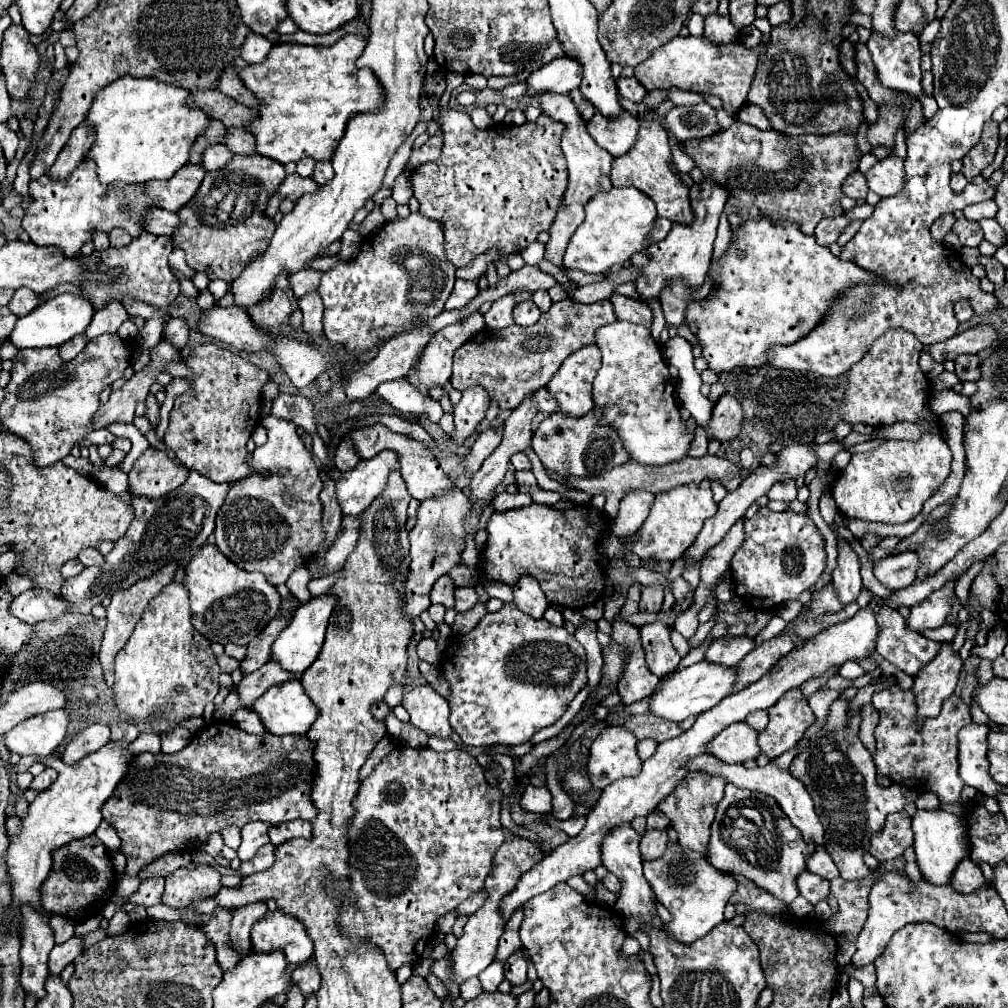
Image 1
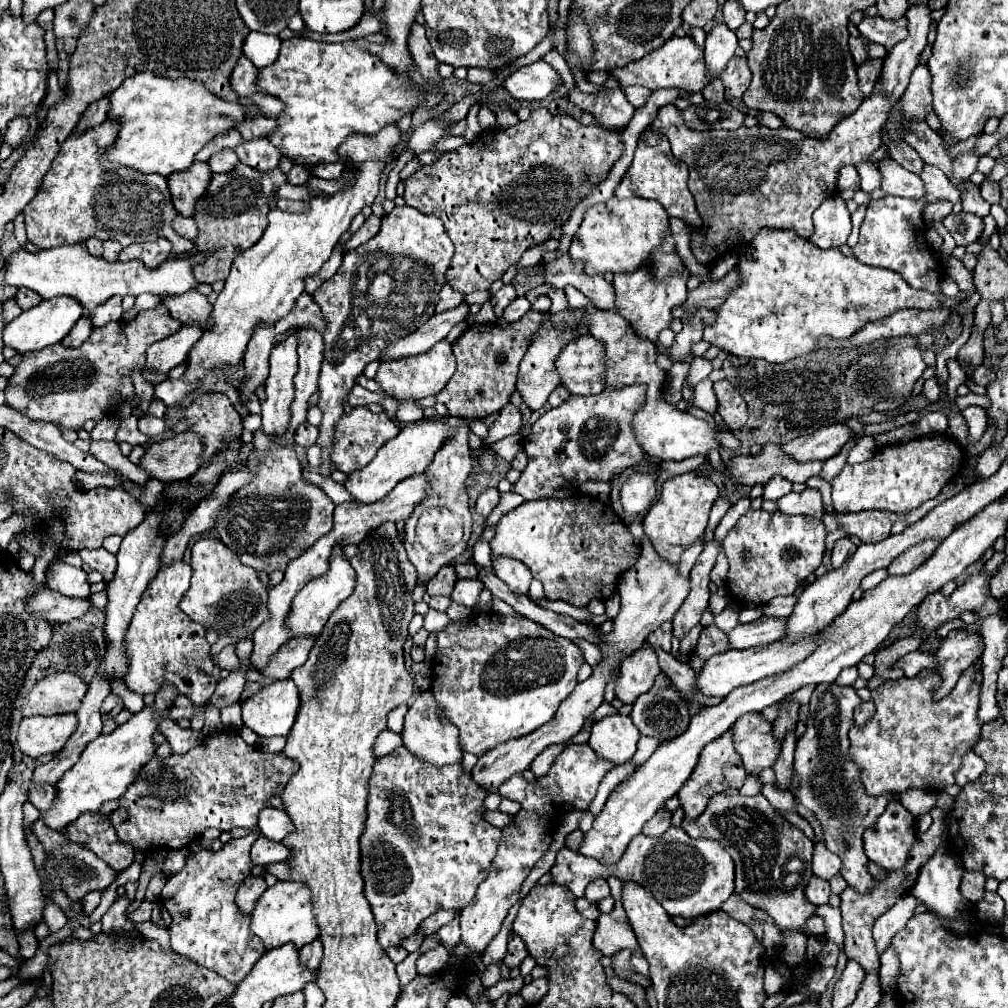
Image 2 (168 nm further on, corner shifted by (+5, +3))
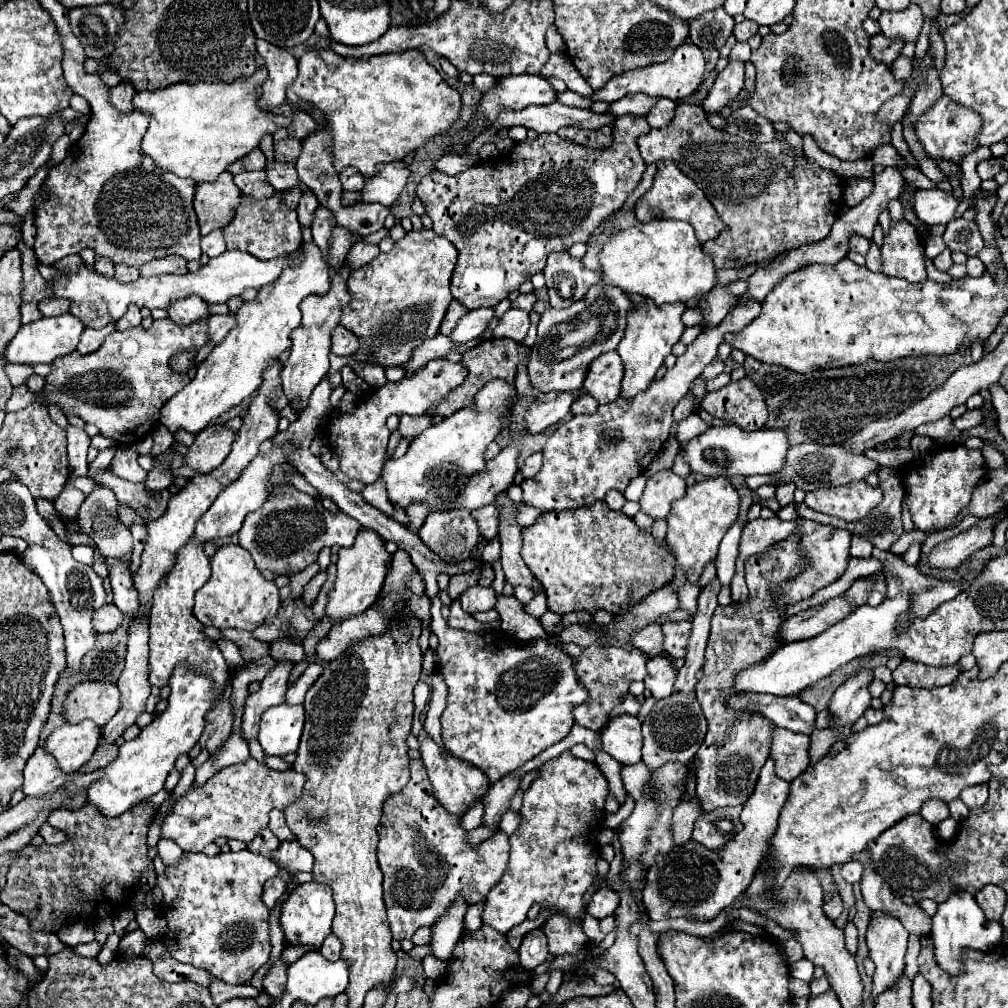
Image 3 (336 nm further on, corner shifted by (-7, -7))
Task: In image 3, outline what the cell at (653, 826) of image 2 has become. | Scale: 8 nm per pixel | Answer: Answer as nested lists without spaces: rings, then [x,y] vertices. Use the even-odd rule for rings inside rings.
[[[682,801],[672,817],[672,833],[676,839],[676,845],[684,845],[692,837],[692,829],[696,819],[702,815],[702,807],[692,801]]]

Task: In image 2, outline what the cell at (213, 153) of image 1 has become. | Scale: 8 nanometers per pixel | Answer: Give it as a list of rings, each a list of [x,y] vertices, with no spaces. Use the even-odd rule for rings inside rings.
[[[222,149],[220,153],[214,153],[208,161],[212,173],[226,173],[230,171],[234,165],[238,163],[238,157],[234,153],[234,149]]]

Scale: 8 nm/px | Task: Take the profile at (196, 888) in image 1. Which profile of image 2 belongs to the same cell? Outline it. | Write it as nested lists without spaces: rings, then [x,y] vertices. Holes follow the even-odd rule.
[[[252,831],[242,839],[232,839],[222,847],[222,851],[200,849],[192,853],[186,867],[168,877],[160,893],[160,903],[172,915],[172,923],[168,927],[172,949],[196,959],[200,965],[216,971],[230,983],[242,981],[266,951],[264,943],[250,931],[250,917],[244,917],[234,903],[236,885],[240,885],[252,869],[250,849],[258,835],[258,831]]]

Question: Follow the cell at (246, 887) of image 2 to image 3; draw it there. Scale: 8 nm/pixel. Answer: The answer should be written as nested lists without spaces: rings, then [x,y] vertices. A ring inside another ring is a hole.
[[[276,875],[276,877],[272,877],[272,879],[268,879],[266,881],[266,885],[264,885],[264,895],[262,895],[262,899],[264,899],[264,903],[266,903],[266,907],[274,907],[276,905],[276,901],[282,897],[282,893],[286,891],[286,883],[284,883],[284,879],[280,877],[280,875]]]

